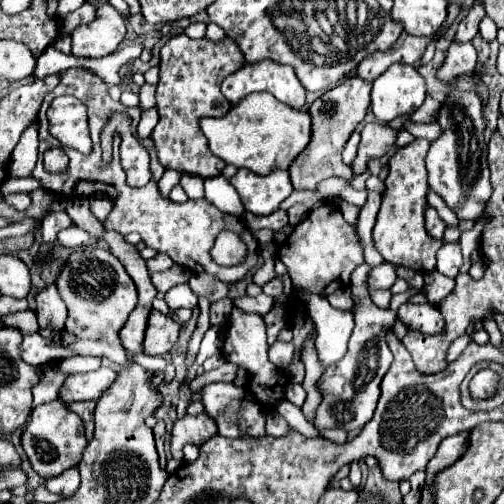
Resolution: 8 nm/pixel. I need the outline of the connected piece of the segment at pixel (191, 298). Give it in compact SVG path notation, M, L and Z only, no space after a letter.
M188 283L171 288L165 294L165 302L169 304L169 308L197 308L197 296L193 294Z

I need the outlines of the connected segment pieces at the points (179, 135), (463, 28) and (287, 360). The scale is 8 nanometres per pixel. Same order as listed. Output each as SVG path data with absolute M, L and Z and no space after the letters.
M185 34L173 36L163 48L161 48L161 58L159 58L159 84L157 84L157 110L159 110L159 122L151 132L151 138L155 142L157 158L165 168L173 168L177 172L187 172L195 174L201 178L213 178L219 176L221 170L225 168L225 162L211 154L207 138L203 138L203 132L199 128L199 120L203 116L225 116L227 110L231 108L231 102L221 94L219 86L223 78L235 70L239 70L245 64L243 52L231 38L223 38L219 42L213 40L191 40Z
M473 4L473 8L469 10L469 14L465 16L465 20L459 22L457 34L455 34L455 42L471 42L473 36L479 32L479 22L485 16L483 4Z
M277 340L277 342L269 348L269 360L271 360L275 366L283 368L283 370L287 370L287 366L291 364L293 354L295 354L295 346L293 346L293 342Z

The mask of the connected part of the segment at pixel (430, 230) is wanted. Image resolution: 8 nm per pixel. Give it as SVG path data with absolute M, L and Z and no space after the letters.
M427 206L427 212L425 212L425 230L427 230L427 234L429 234L431 238L437 238L437 240L439 240L439 238L443 236L443 232L445 232L445 226L443 226L439 214L437 214L435 208L431 208L431 206Z

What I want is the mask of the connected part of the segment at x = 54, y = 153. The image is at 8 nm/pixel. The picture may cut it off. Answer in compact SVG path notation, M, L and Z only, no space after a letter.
M53 148L45 152L45 166L49 168L49 172L61 172L67 168L67 154L63 152L63 148Z

